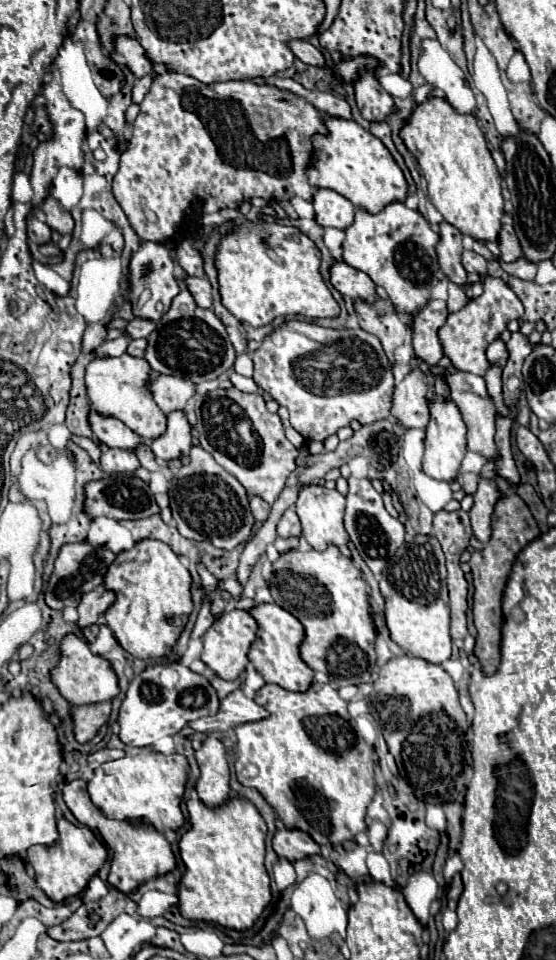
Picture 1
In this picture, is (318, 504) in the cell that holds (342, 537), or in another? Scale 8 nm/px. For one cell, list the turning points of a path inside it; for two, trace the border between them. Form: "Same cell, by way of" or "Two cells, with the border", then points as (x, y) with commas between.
Same cell, by way of (320, 504)

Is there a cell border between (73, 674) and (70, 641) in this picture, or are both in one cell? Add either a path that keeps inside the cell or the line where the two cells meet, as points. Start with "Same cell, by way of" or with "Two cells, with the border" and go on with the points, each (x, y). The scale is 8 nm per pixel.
Same cell, by way of (74, 658)

